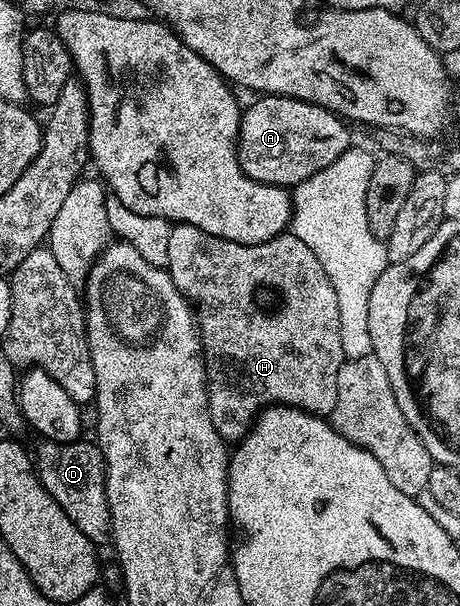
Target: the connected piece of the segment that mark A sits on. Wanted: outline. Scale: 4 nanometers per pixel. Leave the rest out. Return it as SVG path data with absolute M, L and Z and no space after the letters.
M259 95L251 108L245 109L238 127L237 154L248 178L261 184L293 186L312 174L332 166L340 154L352 146L347 121L336 112L291 96Z

